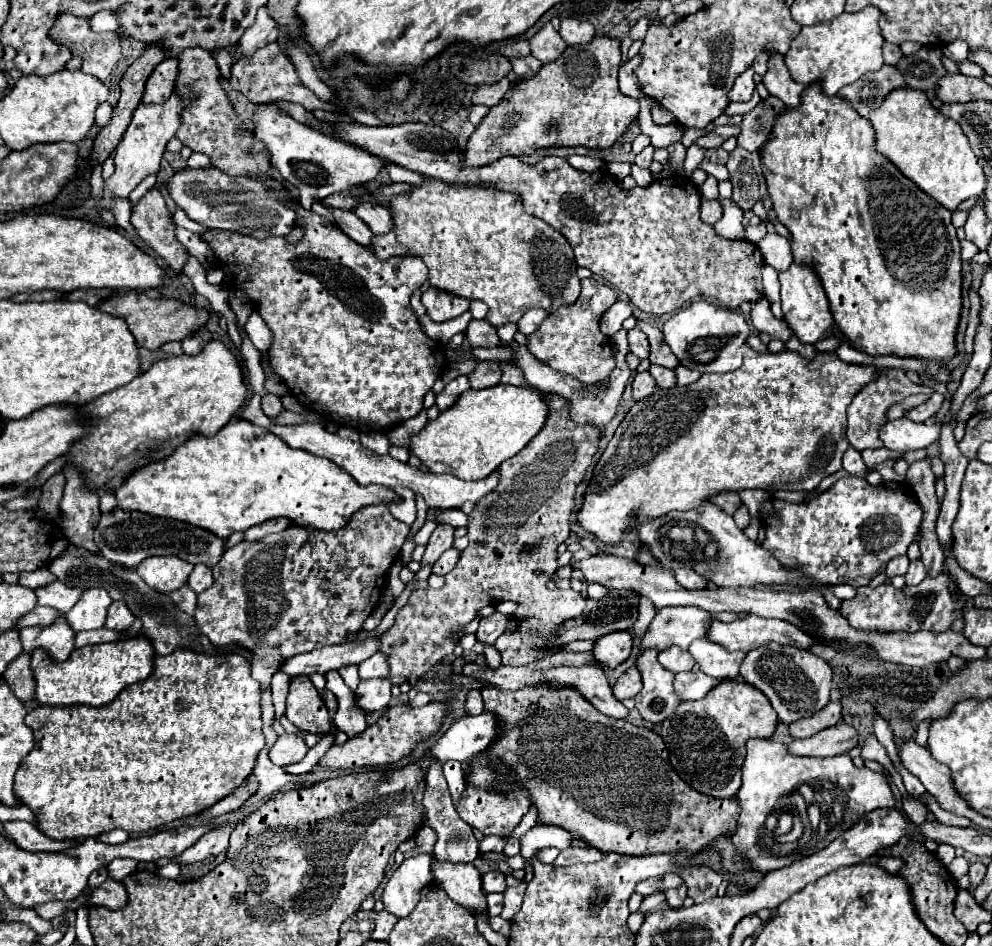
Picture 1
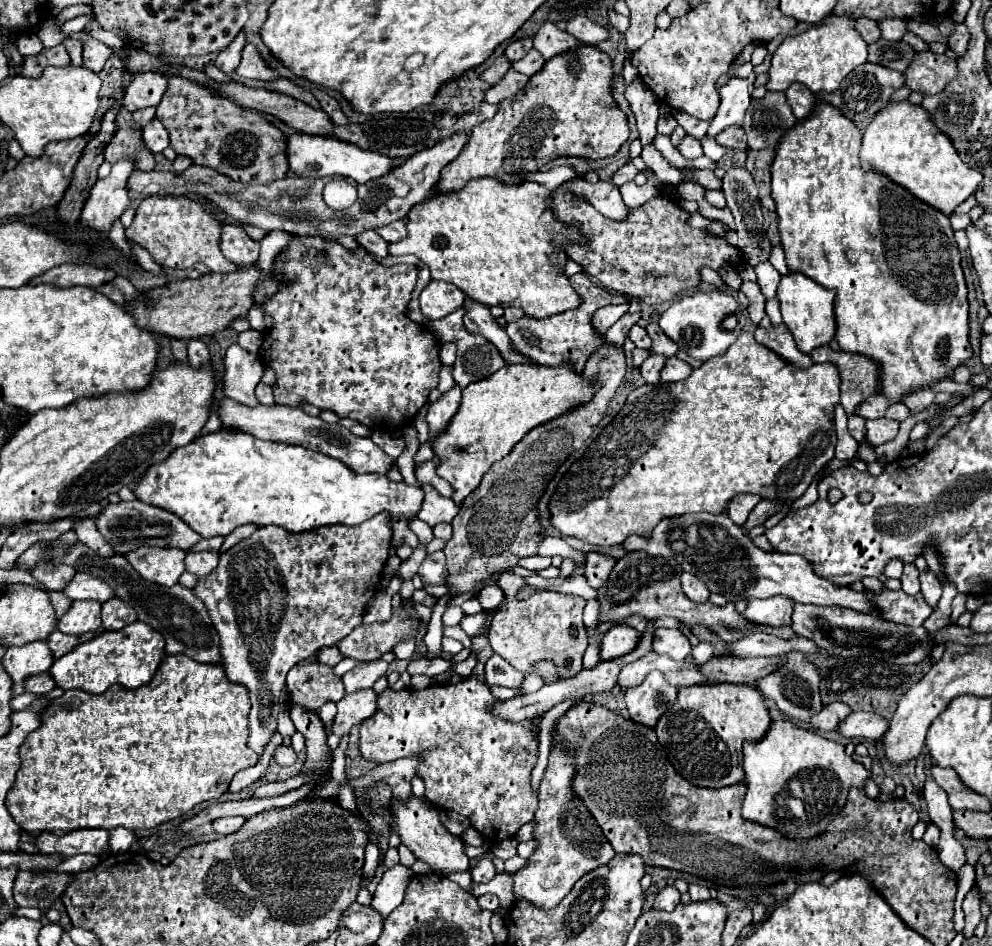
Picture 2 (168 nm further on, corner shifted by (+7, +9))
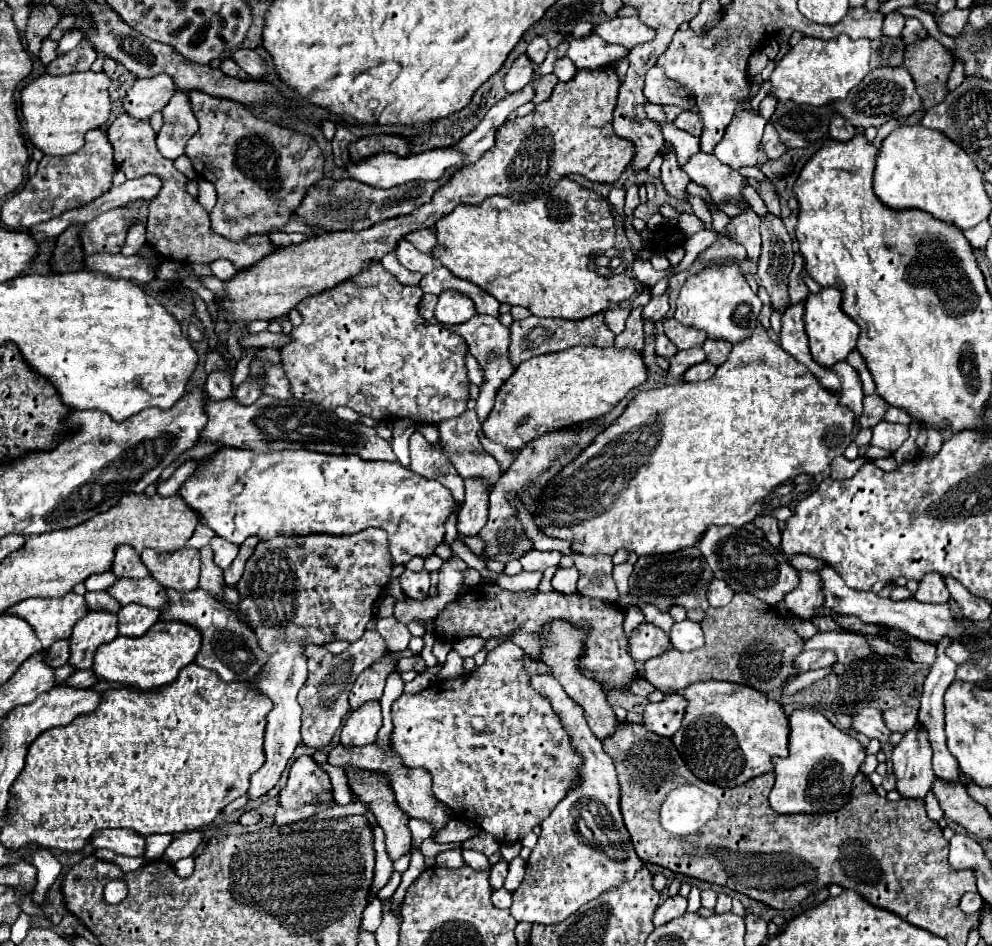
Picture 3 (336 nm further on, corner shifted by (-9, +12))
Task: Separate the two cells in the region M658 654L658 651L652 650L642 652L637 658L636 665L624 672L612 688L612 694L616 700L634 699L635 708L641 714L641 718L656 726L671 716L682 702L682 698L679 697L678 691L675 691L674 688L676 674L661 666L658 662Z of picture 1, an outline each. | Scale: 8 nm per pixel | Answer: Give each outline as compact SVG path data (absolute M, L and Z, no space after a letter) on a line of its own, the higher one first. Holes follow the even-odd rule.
M646 650L637 658L641 671L642 689L635 696L635 708L641 718L656 726L663 723L679 707L682 698L674 688L676 674L658 662L658 651Z
M637 665L629 668L627 672L624 672L616 681L612 688L612 694L616 700L623 701L626 700L626 698L635 699L635 696L637 696L642 689L641 671L637 668Z

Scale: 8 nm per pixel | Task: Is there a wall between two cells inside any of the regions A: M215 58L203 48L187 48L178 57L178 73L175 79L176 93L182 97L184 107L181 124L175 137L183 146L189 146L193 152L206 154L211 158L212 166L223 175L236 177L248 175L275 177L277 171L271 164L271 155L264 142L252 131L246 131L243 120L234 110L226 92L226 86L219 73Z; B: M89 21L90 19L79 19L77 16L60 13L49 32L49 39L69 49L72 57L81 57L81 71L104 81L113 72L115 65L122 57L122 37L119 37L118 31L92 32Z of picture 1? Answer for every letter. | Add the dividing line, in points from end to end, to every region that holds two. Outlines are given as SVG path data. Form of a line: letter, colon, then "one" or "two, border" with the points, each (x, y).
A: one
B: one

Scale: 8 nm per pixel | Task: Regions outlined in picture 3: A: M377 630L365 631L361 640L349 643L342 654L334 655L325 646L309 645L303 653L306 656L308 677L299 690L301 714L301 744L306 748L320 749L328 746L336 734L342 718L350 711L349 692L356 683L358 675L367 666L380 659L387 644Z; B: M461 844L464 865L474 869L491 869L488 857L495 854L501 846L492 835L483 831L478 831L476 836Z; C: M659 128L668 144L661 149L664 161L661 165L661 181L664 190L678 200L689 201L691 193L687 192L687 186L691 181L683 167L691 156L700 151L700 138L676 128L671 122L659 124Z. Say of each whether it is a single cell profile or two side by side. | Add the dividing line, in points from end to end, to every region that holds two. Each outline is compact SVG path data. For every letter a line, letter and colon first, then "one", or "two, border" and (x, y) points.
A: one
B: two, border (461, 849), (476, 849), (487, 857)
C: two, border (668, 145), (674, 148), (677, 165), (682, 169)

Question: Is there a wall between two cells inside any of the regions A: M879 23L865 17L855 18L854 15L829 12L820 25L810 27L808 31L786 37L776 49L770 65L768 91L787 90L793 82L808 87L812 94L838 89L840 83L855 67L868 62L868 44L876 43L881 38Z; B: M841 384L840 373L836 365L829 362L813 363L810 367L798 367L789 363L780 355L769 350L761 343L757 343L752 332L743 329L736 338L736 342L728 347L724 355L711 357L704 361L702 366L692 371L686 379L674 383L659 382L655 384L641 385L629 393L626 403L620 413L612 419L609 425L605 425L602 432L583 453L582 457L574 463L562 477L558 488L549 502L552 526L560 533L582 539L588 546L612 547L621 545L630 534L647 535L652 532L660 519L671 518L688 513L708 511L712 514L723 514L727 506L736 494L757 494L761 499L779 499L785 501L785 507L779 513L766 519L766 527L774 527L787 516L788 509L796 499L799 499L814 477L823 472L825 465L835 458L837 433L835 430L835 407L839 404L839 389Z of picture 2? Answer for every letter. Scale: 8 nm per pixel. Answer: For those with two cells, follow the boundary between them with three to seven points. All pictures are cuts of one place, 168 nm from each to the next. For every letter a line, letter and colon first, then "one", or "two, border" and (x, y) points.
A: two, border (856, 18), (855, 28), (859, 32), (860, 37), (868, 43)
B: one

